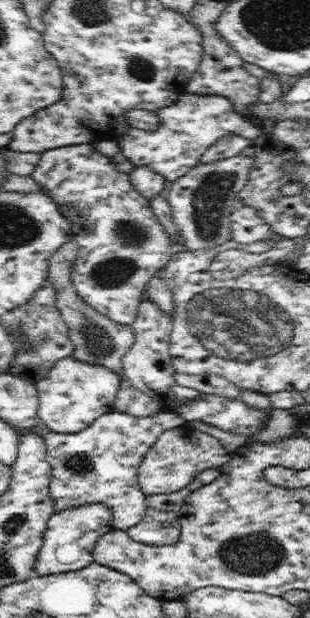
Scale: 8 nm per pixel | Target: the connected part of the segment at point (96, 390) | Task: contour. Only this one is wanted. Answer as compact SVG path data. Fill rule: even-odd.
M76 357L57 360L50 372L36 382L39 397L38 419L51 431L76 433L88 428L100 415L113 410L122 376L102 365L82 362Z

